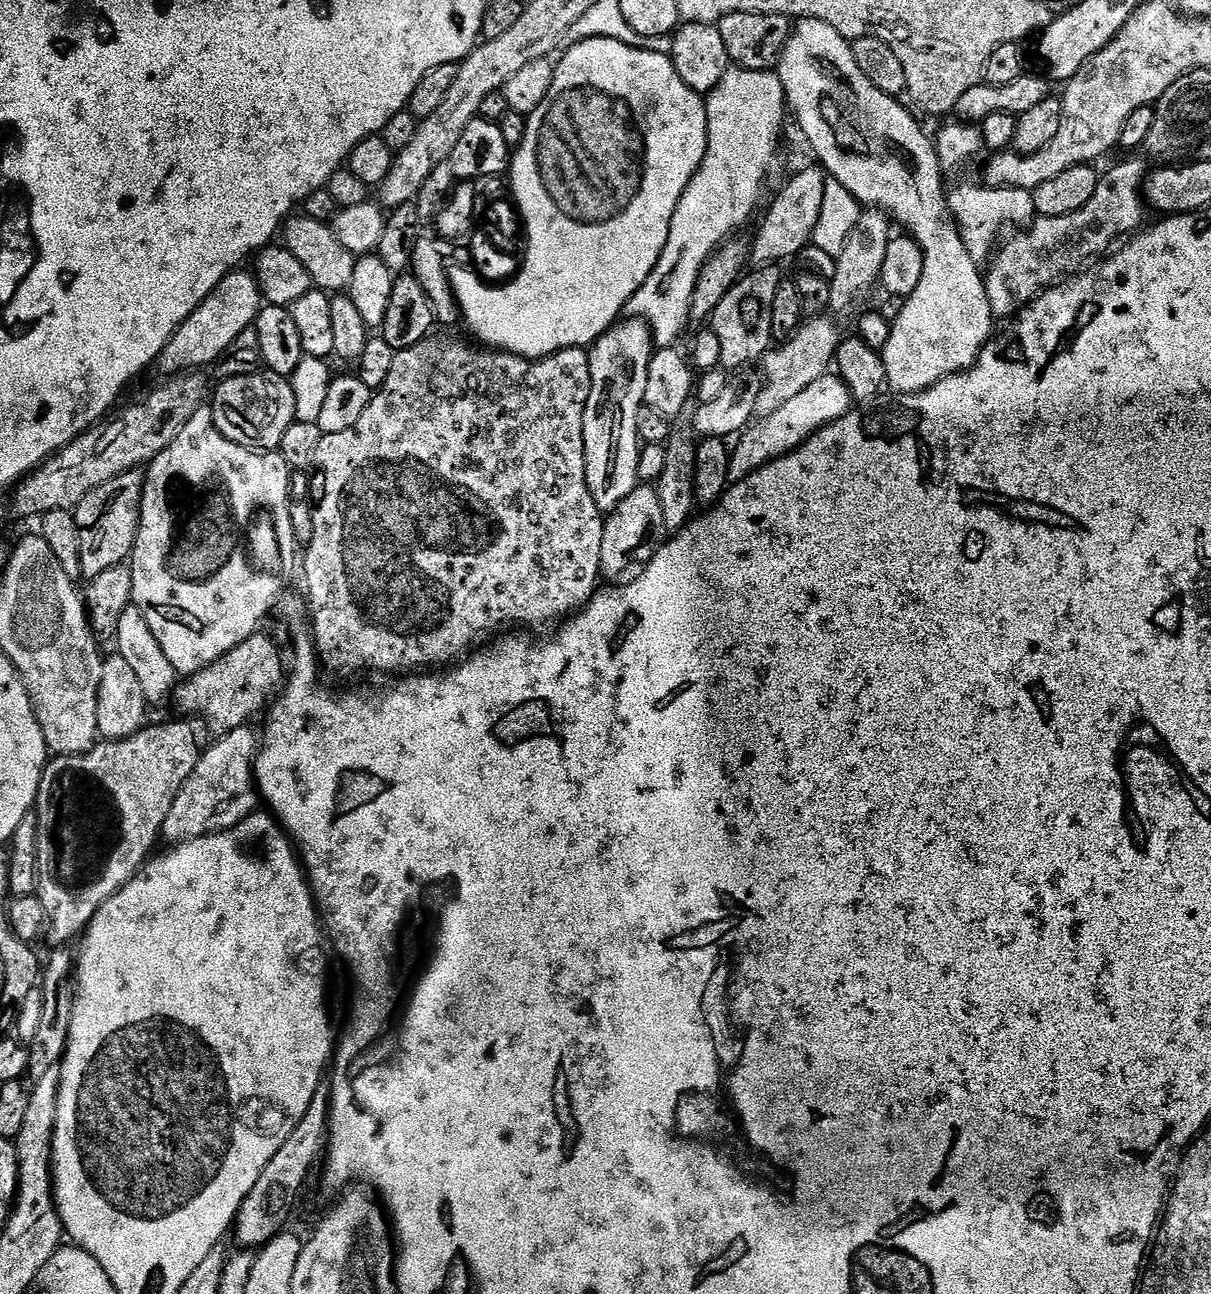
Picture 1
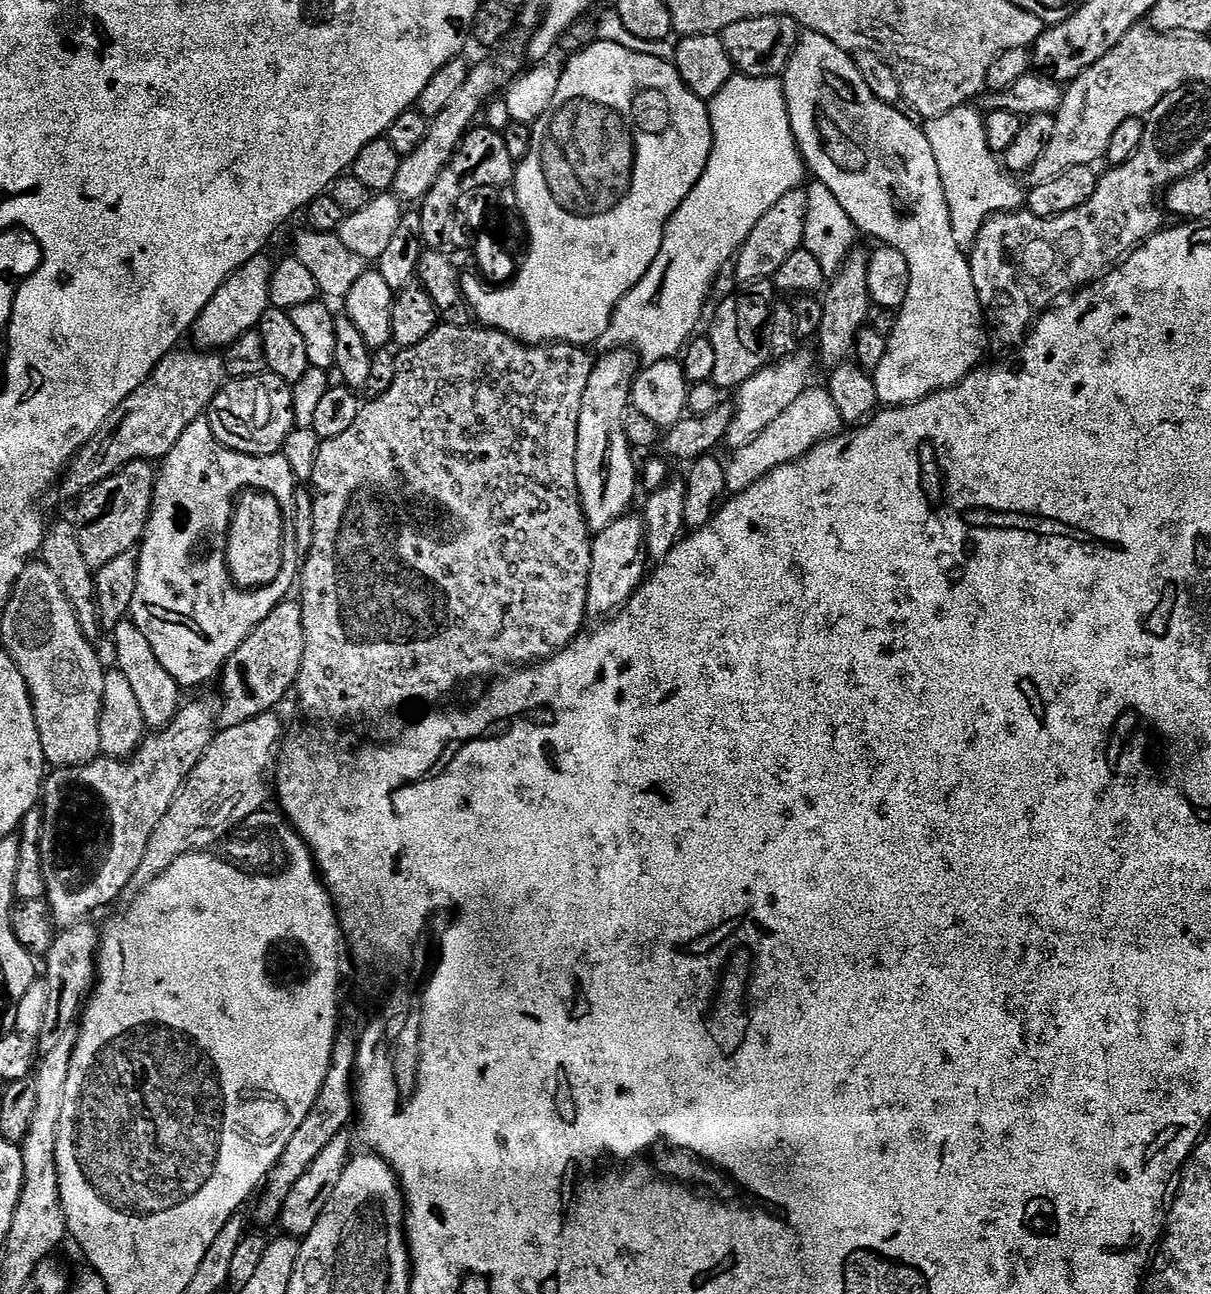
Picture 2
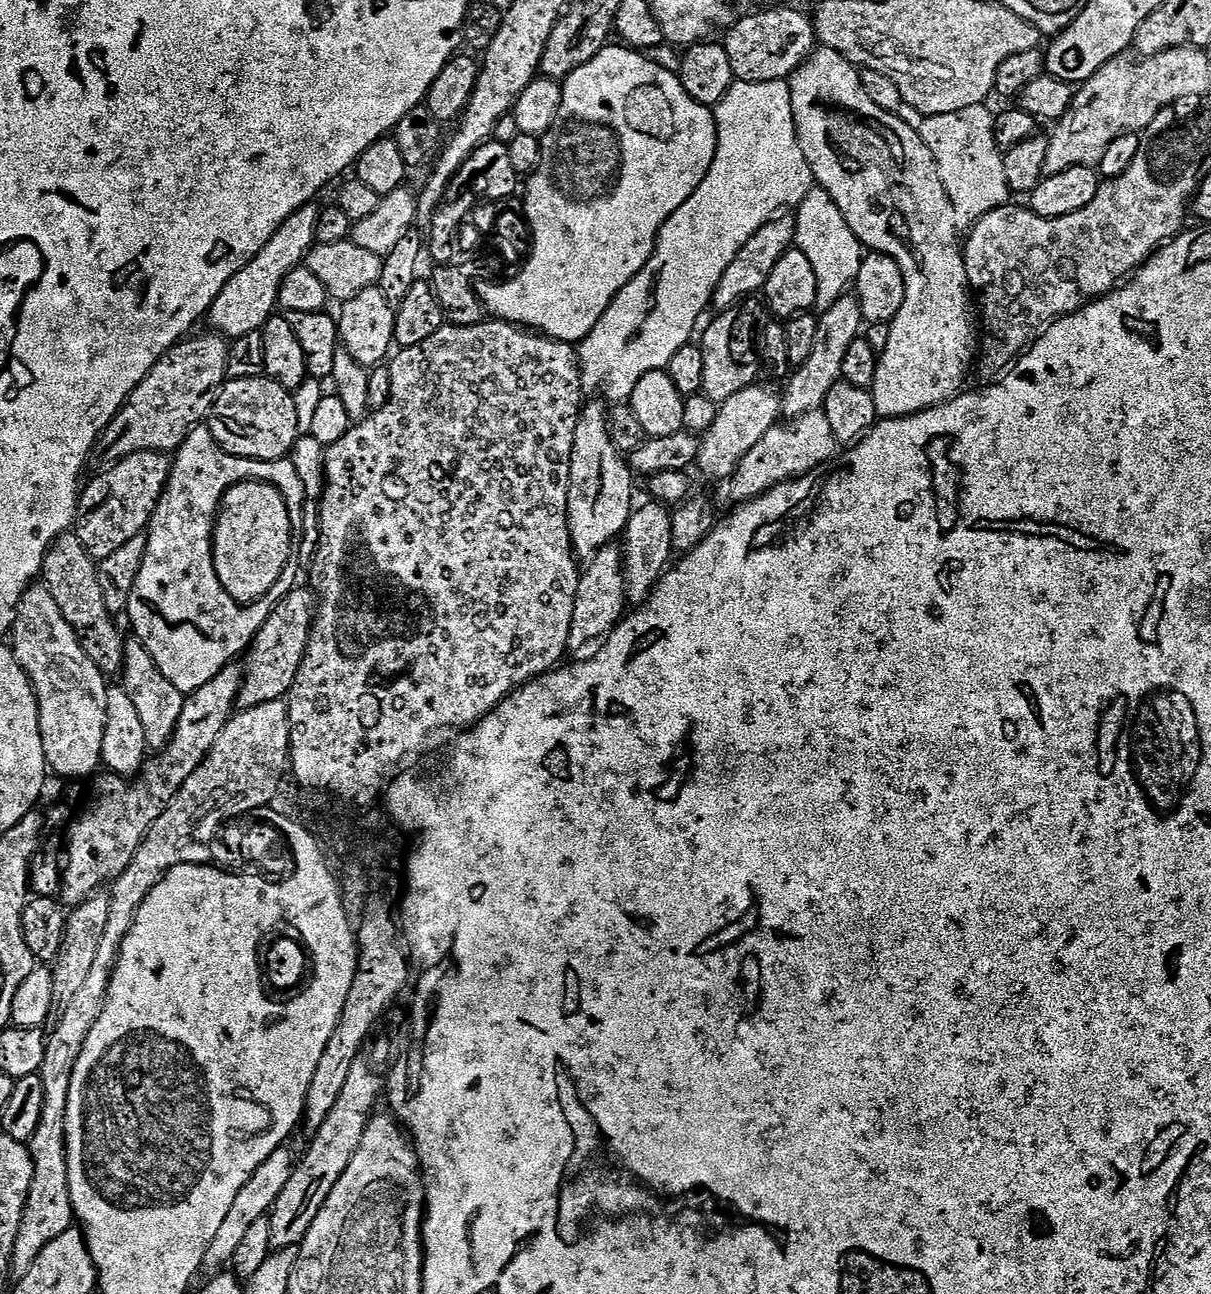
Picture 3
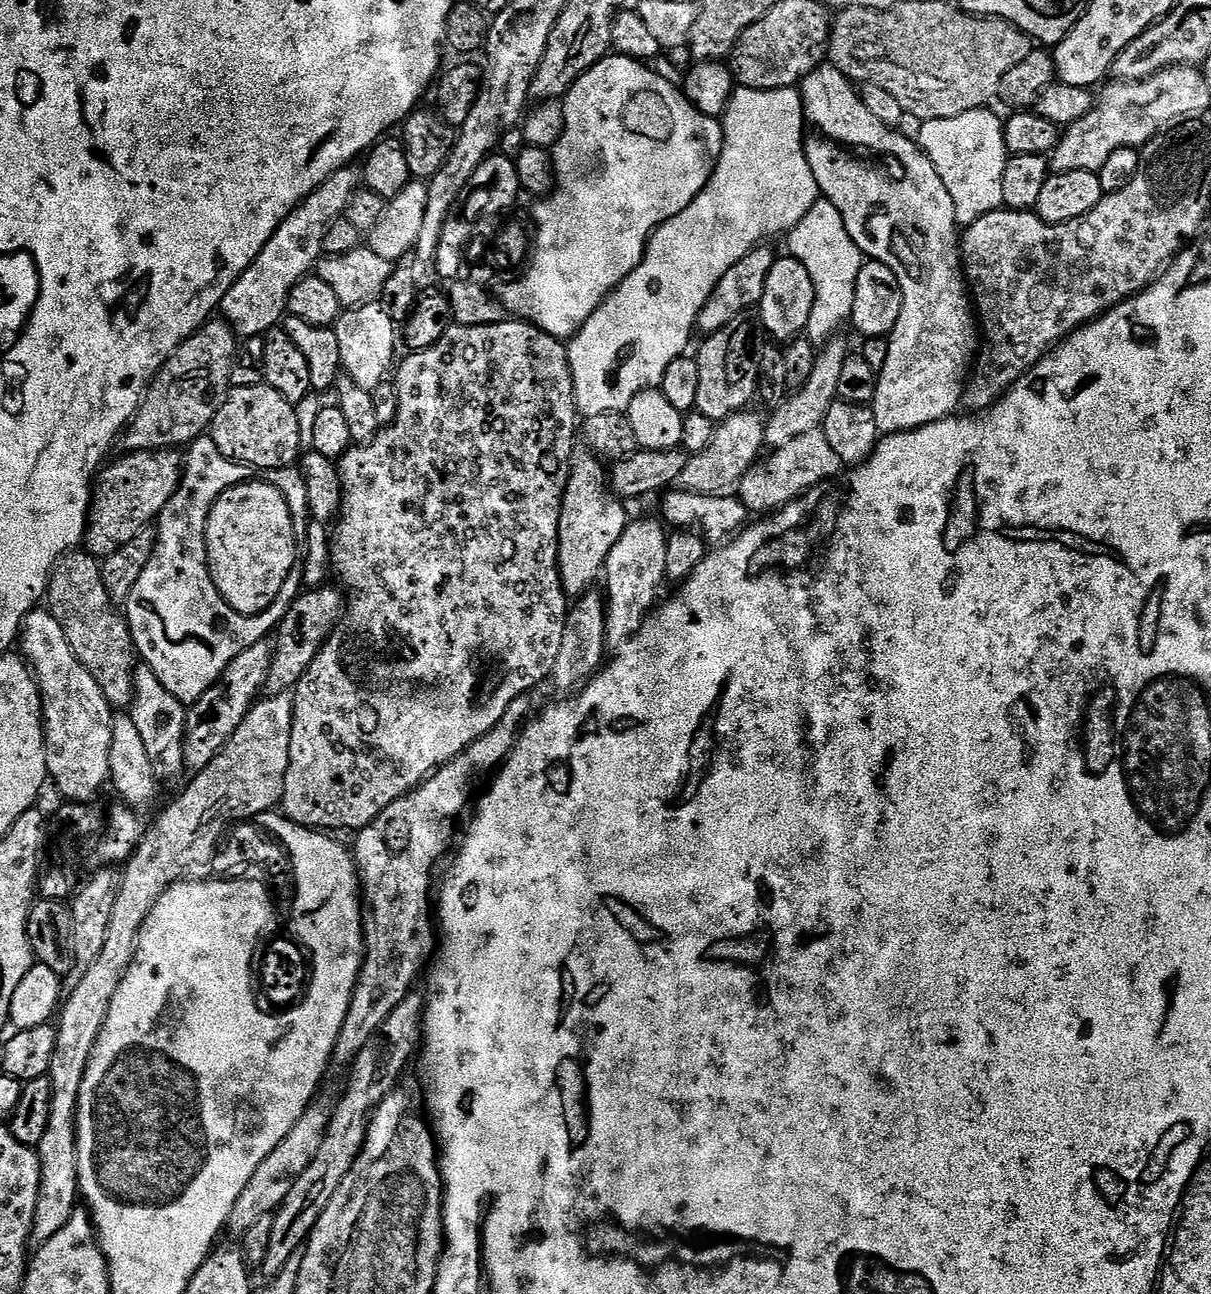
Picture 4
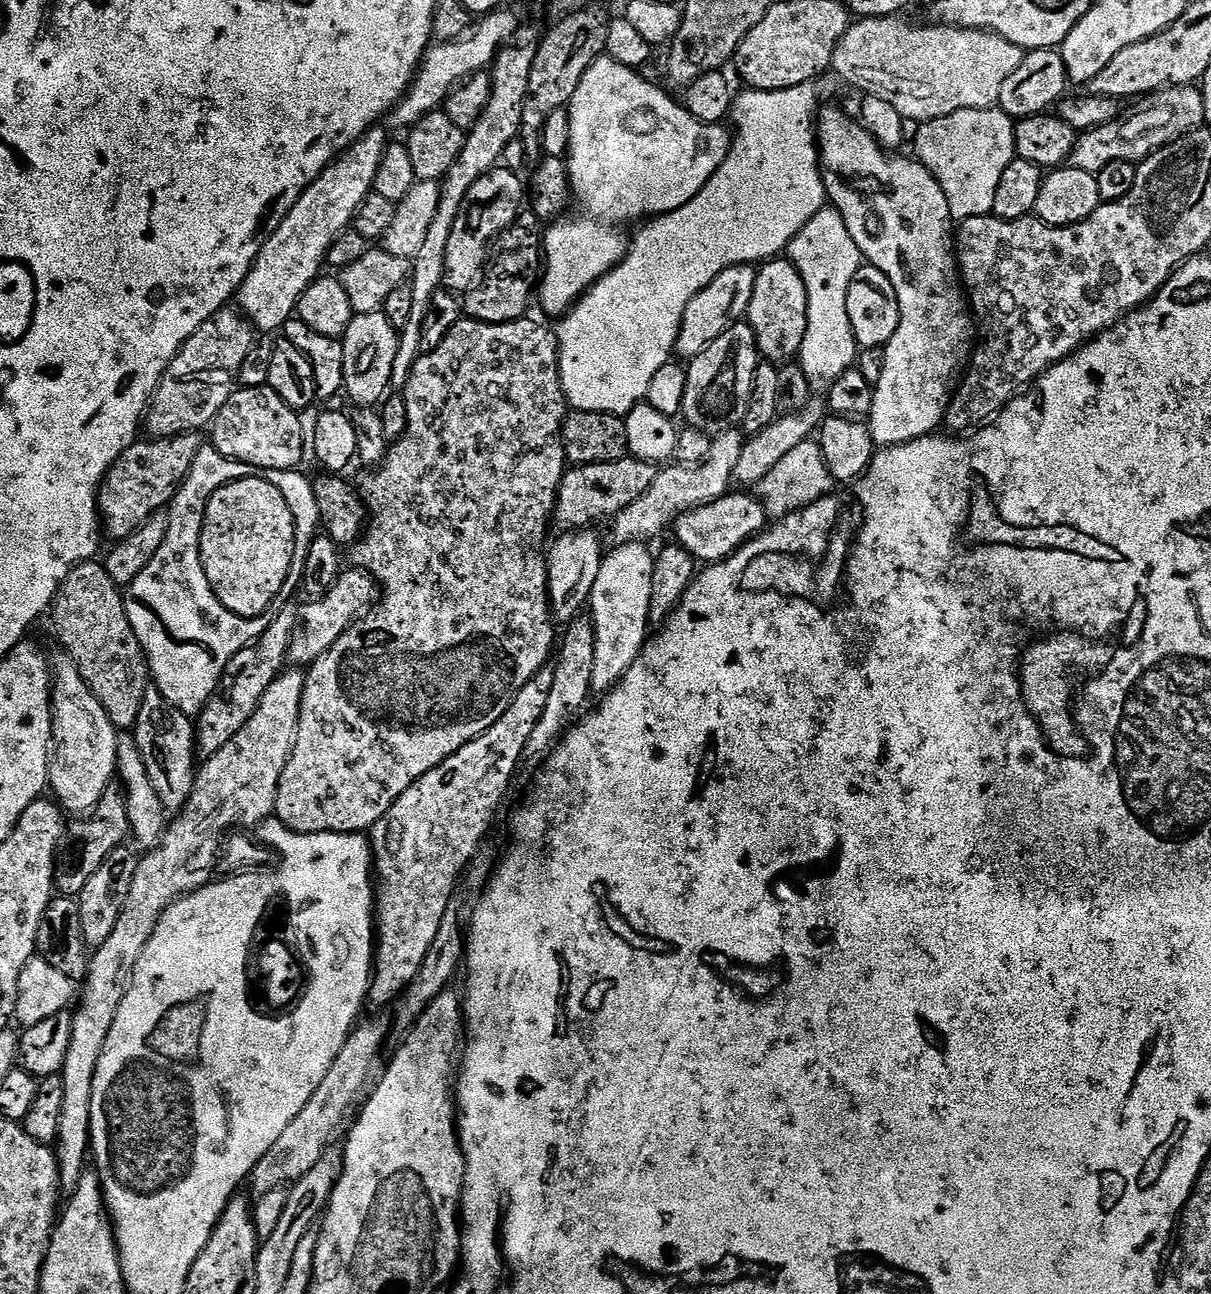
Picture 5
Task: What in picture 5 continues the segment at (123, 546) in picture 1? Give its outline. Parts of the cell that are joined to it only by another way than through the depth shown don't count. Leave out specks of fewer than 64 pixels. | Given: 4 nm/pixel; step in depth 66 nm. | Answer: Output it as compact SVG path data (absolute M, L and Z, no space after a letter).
M187 432L171 440L144 438L129 446L112 464L100 484L98 507L102 532L109 541L130 538L154 513L167 509L175 498L180 483L188 476L190 466L202 447L200 432Z

